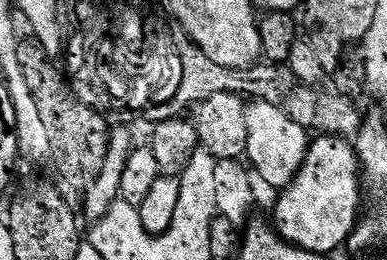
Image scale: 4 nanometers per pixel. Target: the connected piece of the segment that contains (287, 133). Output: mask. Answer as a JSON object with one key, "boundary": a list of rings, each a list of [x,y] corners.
{"boundary":[[[257,100],[248,107],[247,116],[247,162],[254,171],[263,176],[268,183],[284,188],[293,183],[301,166],[305,163],[305,157],[309,152],[311,141],[310,131],[302,128],[290,114],[275,108],[275,104]]]}

